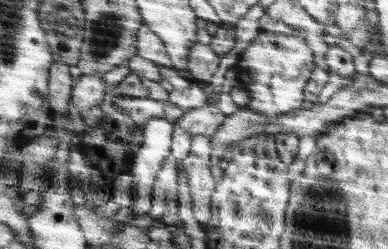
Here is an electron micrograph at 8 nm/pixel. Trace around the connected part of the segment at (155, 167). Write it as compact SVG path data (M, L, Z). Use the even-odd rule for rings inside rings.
M155 117L146 126L146 140L133 167L132 211L135 217L148 215L154 206L155 184L165 160L172 155L176 122Z

